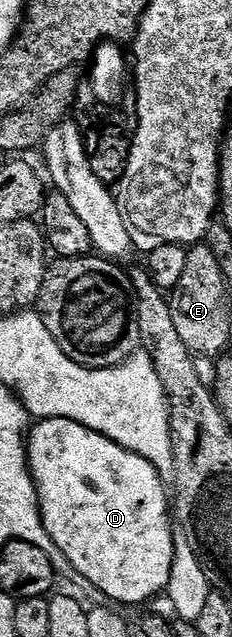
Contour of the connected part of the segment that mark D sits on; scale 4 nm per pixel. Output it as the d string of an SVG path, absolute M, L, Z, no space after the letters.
M45 417L36 420L30 426L27 438L27 462L31 465L31 477L39 492L39 510L43 516L45 531L49 531L53 543L63 552L67 564L72 570L75 568L93 588L100 589L109 600L120 601L123 605L139 605L142 601L147 601L150 597L155 597L158 593L162 594L166 590L173 571L177 533L173 528L173 509L169 504L169 489L168 486L167 489L163 486L164 474L156 471L153 463L149 463L149 459L141 459L141 455L128 449L122 449L117 443L113 443L113 439L109 439L81 423L73 423L73 419Z

